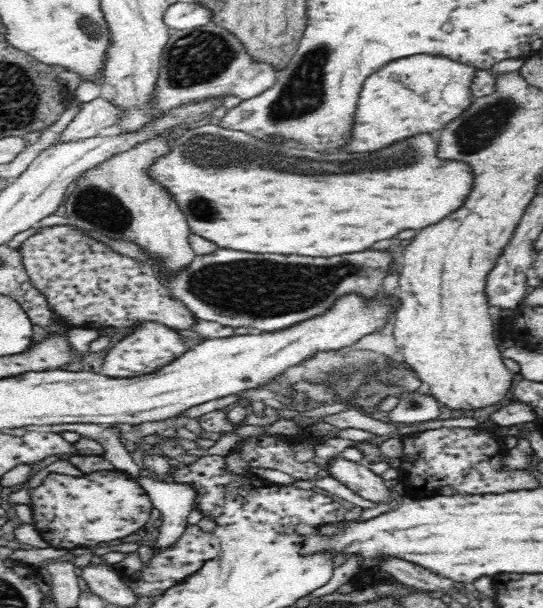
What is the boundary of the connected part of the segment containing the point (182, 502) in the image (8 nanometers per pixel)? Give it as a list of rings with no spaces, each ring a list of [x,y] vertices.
[[[136,476],[135,481],[146,489],[152,499],[152,505],[158,511],[158,515],[162,516],[160,534],[156,536],[152,545],[153,550],[158,554],[160,550],[176,546],[176,542],[182,538],[186,526],[189,525],[186,519],[192,512],[195,492],[189,486],[160,481],[148,476]]]

